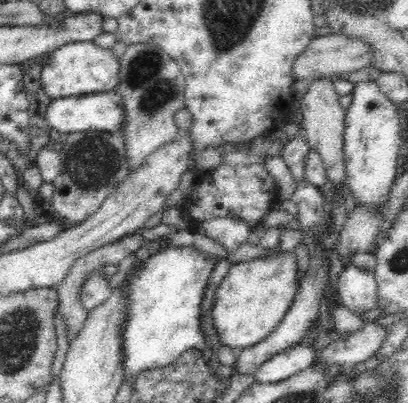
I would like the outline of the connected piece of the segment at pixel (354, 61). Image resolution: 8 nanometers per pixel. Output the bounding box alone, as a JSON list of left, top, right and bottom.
[292,34,372,80]

